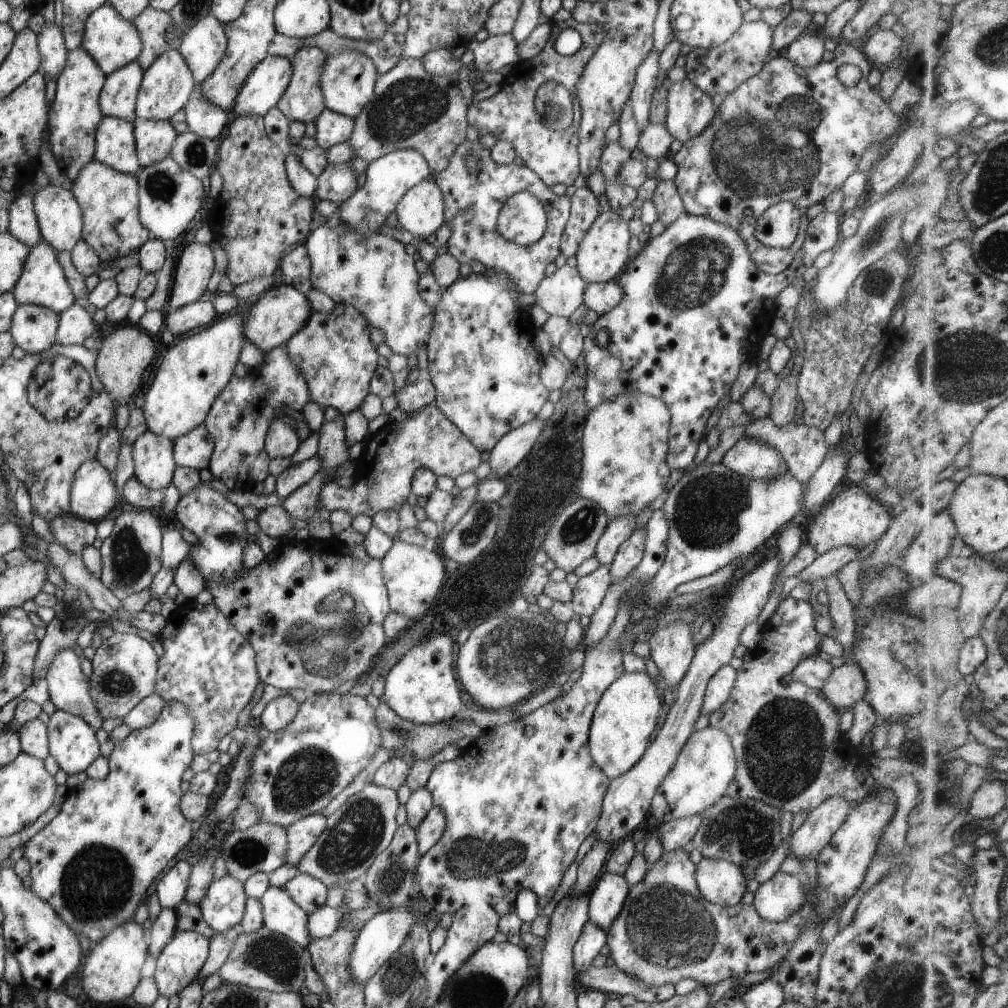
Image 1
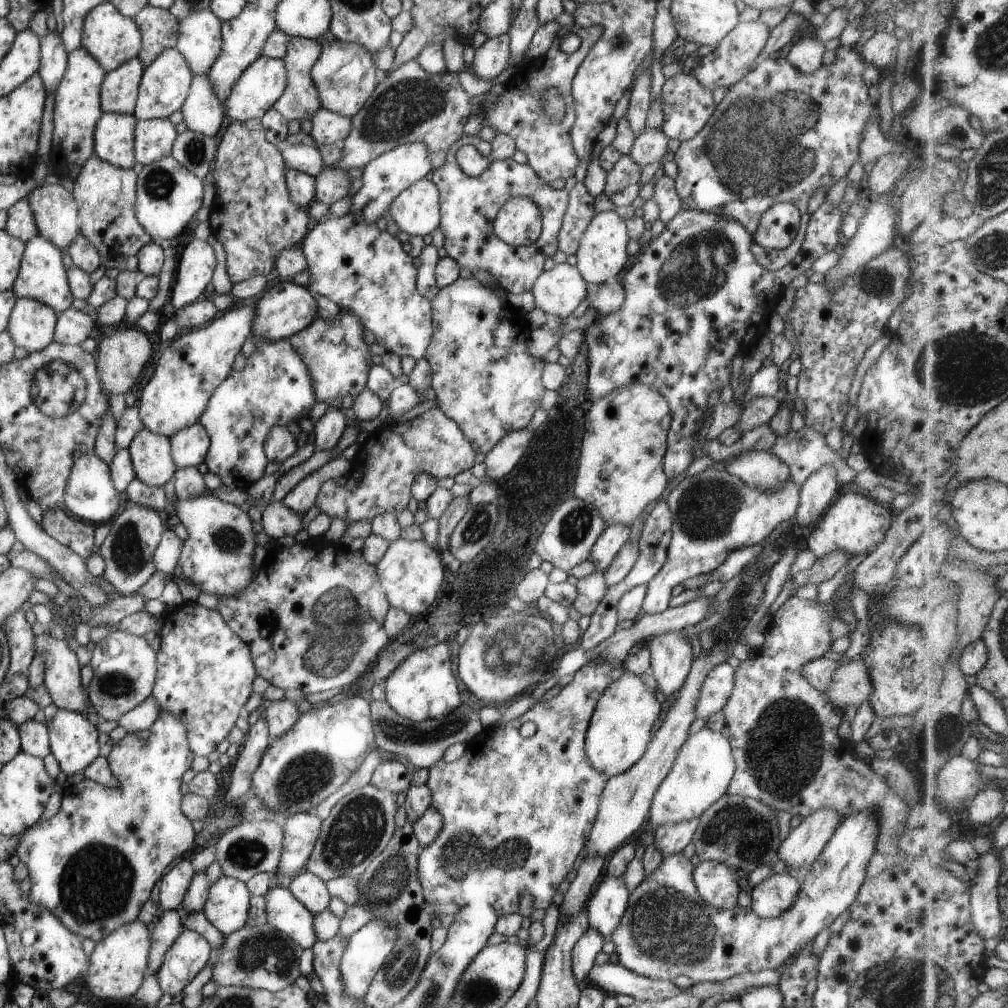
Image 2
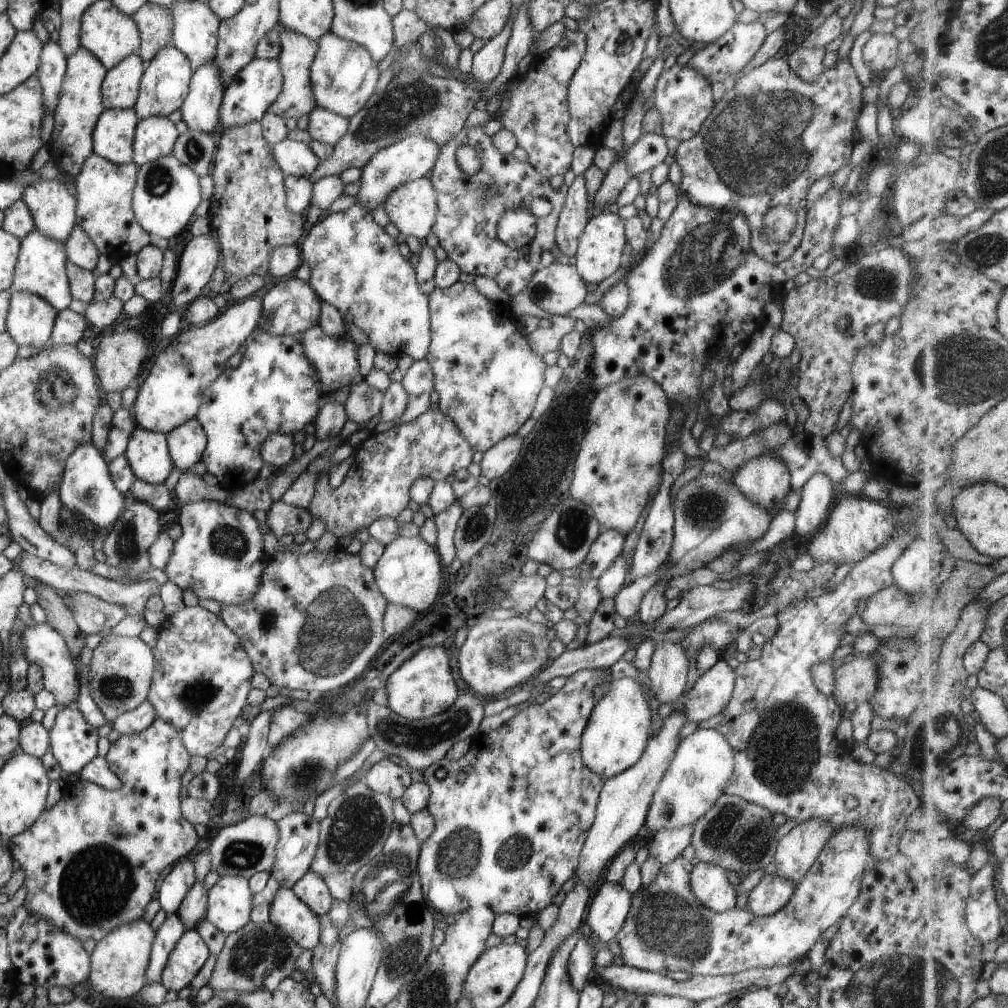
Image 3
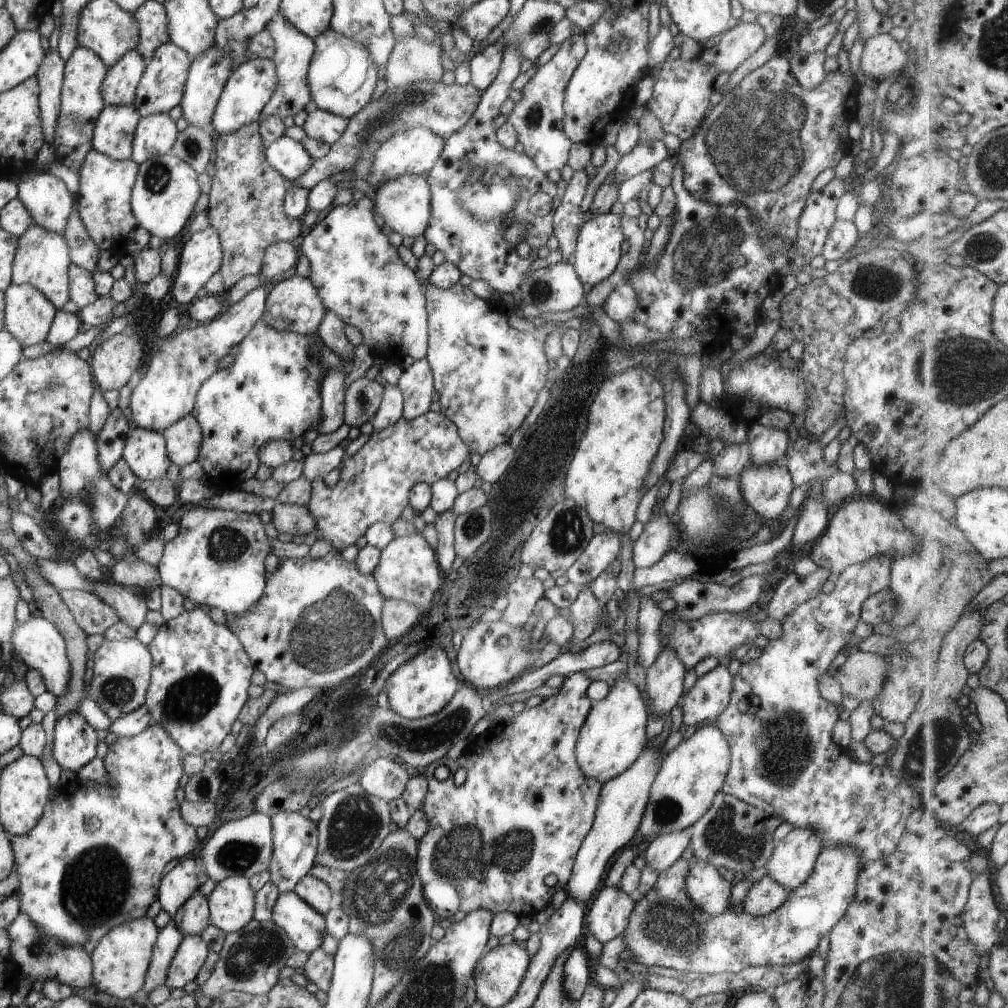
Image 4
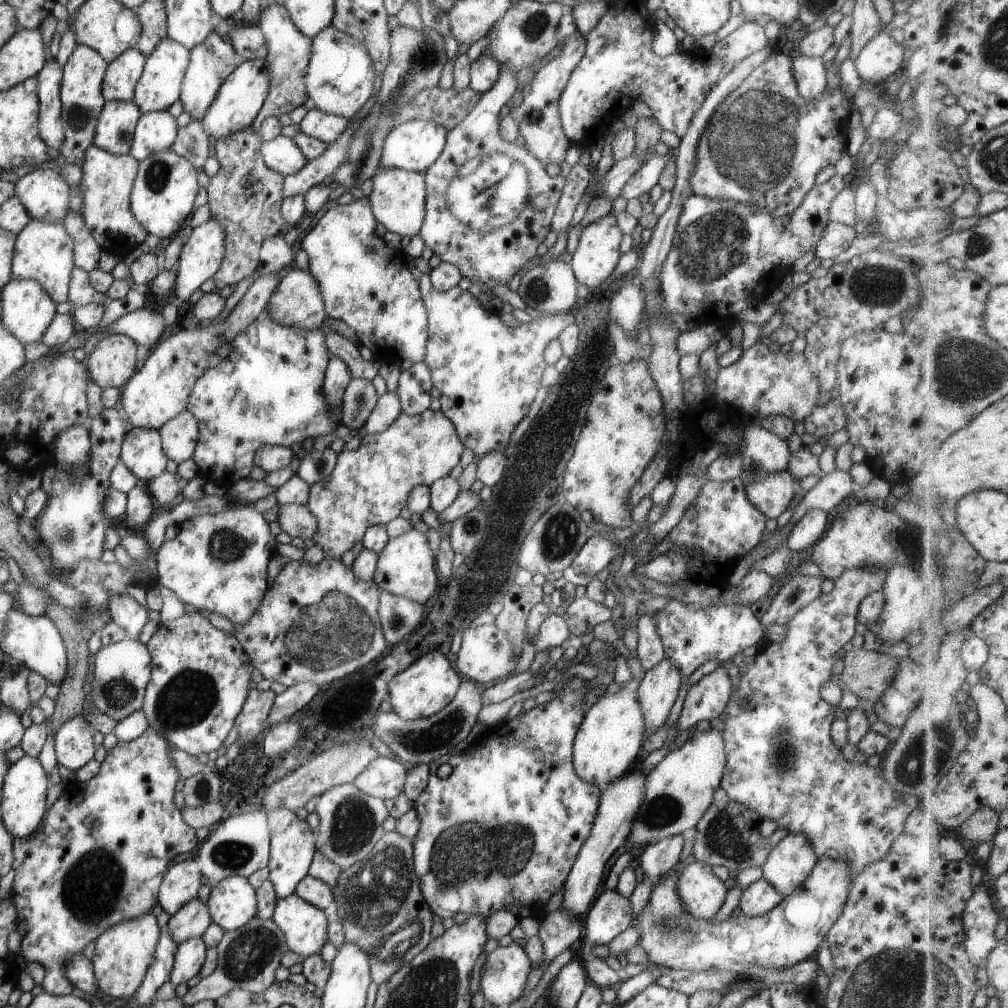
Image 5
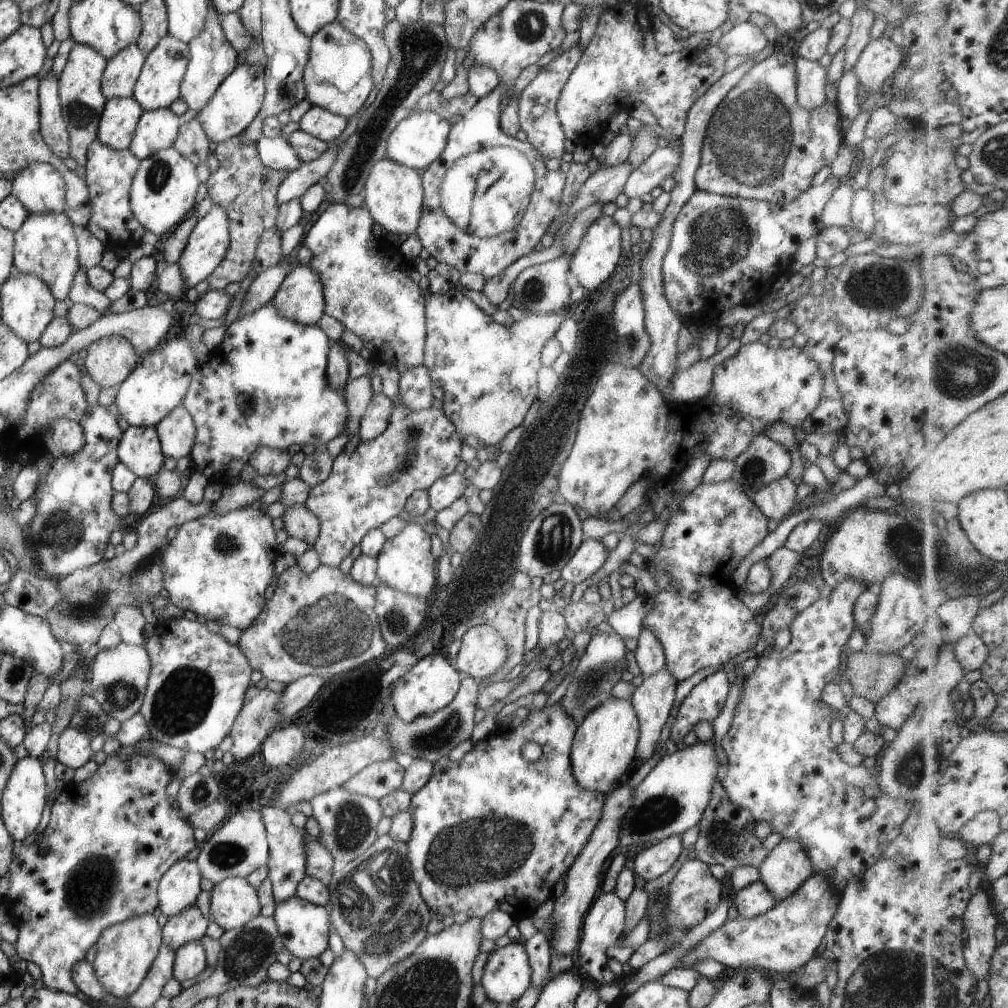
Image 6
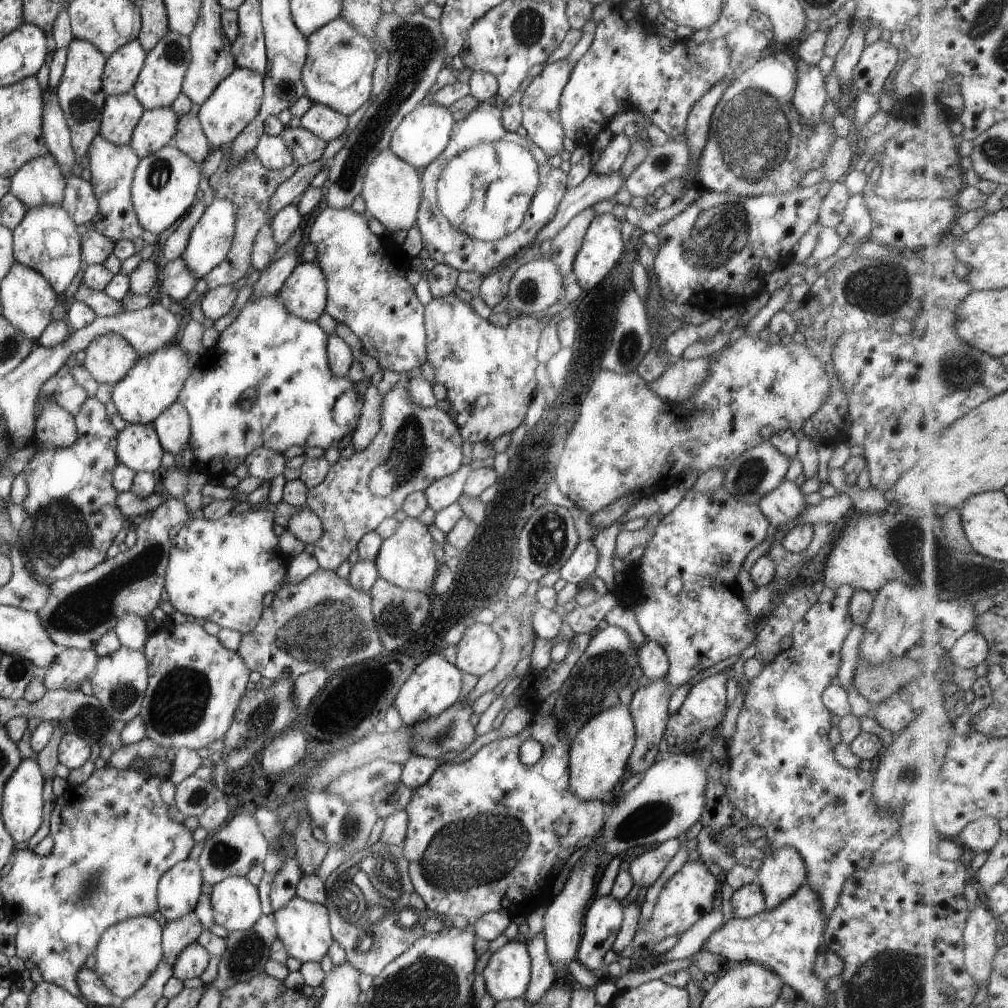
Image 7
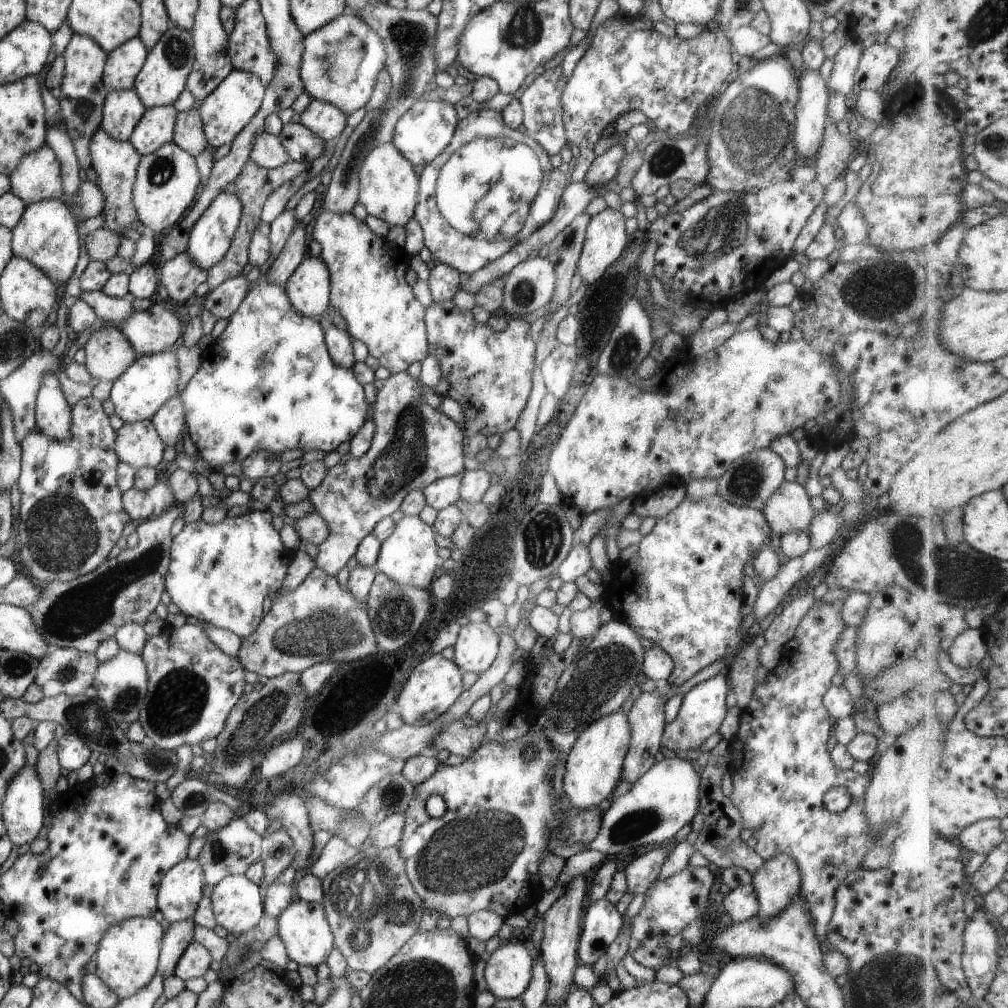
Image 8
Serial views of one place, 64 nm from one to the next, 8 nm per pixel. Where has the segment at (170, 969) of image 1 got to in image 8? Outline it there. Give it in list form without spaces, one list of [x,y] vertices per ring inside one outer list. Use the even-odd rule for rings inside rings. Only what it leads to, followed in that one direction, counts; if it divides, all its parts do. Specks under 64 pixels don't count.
[[[192,940],[176,962],[173,975],[183,981],[199,978],[203,976],[211,961],[209,951],[202,944]]]

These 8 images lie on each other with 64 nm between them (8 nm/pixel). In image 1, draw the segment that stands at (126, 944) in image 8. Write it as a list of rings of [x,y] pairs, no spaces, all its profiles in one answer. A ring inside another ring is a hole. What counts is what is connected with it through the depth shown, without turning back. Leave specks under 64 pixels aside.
[[[132,919],[125,920],[119,926],[100,938],[84,958],[81,968],[81,986],[84,993],[95,1002],[117,1001],[129,998],[140,979],[140,968],[146,961],[148,946],[143,940],[143,928]]]

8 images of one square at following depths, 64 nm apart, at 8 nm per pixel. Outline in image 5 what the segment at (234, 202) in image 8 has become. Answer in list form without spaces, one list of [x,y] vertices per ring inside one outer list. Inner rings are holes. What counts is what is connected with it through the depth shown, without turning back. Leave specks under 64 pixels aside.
[[[211,218],[205,224],[194,228],[187,235],[174,267],[176,275],[172,291],[174,292],[175,302],[182,301],[185,303],[195,288],[198,288],[202,282],[215,274],[223,258],[223,237],[223,229]]]

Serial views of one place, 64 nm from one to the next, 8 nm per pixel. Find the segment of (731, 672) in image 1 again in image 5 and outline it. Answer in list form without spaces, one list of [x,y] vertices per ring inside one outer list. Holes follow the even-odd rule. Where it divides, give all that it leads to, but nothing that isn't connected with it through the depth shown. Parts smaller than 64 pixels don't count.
[[[719,664],[715,670],[703,675],[689,686],[685,695],[676,728],[681,730],[694,727],[699,720],[713,720],[726,708],[731,696],[731,679],[726,665]]]

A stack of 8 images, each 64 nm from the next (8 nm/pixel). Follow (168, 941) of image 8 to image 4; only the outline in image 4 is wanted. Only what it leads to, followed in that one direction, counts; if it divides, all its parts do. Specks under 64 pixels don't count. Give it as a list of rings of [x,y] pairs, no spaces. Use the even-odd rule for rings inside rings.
[[[195,889],[189,898],[172,914],[173,921],[183,936],[199,935],[210,922],[206,898]]]

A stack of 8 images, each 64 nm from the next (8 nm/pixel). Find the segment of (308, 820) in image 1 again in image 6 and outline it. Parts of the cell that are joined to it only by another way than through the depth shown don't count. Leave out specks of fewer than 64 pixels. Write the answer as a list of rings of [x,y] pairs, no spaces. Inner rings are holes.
[[[275,806],[259,809],[268,842],[268,859],[265,864],[267,878],[277,904],[295,895],[297,883],[306,875],[304,871],[306,865],[306,840],[303,838],[306,830],[291,824],[291,821],[289,821],[291,813],[286,810]]]

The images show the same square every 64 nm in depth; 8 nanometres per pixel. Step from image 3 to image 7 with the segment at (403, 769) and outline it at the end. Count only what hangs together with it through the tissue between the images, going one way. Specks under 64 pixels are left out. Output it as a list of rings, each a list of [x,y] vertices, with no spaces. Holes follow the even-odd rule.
[[[373,759],[367,764],[339,775],[323,790],[339,795],[345,802],[372,797],[386,784],[400,780],[402,766],[399,763]]]

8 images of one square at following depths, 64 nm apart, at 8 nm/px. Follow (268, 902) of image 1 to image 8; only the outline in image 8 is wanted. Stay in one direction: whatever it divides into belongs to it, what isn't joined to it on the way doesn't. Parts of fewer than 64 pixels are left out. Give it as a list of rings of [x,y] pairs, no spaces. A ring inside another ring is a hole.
[[[301,899],[291,901],[276,916],[276,921],[276,934],[283,941],[287,958],[298,965],[316,967],[327,958],[334,947],[333,935],[321,903],[308,903]]]

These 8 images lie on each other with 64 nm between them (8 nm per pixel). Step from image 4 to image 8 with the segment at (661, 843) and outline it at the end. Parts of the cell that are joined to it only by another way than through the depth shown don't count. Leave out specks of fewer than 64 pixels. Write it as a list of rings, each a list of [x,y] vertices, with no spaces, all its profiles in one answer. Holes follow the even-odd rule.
[[[670,840],[668,844],[669,846],[665,846],[666,850],[659,845],[627,863],[623,870],[627,883],[625,893],[631,892],[633,896],[639,892],[644,893],[657,879],[661,864],[666,858],[666,852],[669,853],[677,843],[675,840]]]

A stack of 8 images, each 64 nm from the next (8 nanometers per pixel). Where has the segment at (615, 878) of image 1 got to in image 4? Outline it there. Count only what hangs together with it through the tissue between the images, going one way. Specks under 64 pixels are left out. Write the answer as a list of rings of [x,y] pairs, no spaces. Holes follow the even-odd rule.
[[[603,885],[585,914],[585,928],[600,943],[619,936],[626,927],[634,900],[619,887]]]

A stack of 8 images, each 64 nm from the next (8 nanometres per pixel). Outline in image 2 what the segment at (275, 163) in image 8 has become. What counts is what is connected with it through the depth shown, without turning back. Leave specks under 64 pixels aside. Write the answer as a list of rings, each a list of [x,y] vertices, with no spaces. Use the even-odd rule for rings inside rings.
[[[285,144],[279,152],[283,157],[285,169],[292,168],[316,177],[325,167],[319,149],[315,144],[313,146]]]

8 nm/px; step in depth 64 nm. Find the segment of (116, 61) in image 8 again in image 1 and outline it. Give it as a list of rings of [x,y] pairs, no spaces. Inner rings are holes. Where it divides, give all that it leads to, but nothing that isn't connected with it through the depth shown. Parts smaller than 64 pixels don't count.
[[[131,61],[108,74],[98,94],[103,117],[117,117],[132,123],[136,116],[136,94],[143,71],[137,61]]]

